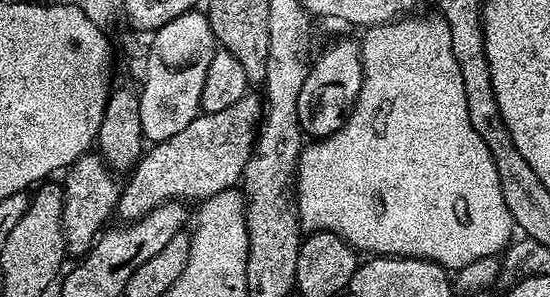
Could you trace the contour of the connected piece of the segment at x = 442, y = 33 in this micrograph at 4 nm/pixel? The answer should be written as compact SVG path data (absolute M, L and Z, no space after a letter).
M401 17L390 23L383 23L377 27L367 28L363 32L364 39L359 40L360 60L362 61L362 89L356 98L356 104L352 107L352 112L348 114L344 124L341 125L339 131L335 131L326 139L312 141L312 144L305 146L300 153L300 163L296 166L296 211L300 214L300 226L305 232L313 231L329 231L340 236L341 239L347 241L357 252L367 253L372 257L399 257L401 259L429 259L431 263L437 263L445 269L459 269L466 265L470 265L472 261L478 261L479 258L490 258L499 256L510 243L513 242L514 224L510 209L506 209L506 201L502 197L502 185L498 181L498 169L494 169L494 157L490 157L490 149L486 149L486 141L482 141L482 137L478 137L478 133L474 133L474 125L470 125L470 109L466 109L466 85L462 81L462 73L458 73L458 61L454 61L454 49L452 48L452 38L450 37L450 29L446 25L443 17L435 17L436 19L412 19L416 17Z

